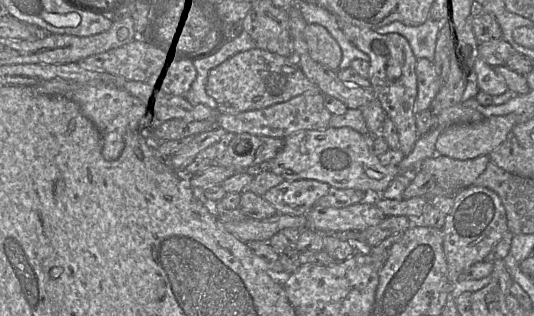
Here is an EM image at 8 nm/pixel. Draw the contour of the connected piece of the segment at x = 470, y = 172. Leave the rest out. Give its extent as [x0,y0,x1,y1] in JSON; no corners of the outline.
[420,155,490,195]

